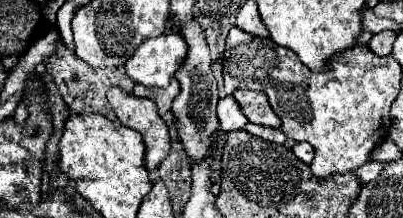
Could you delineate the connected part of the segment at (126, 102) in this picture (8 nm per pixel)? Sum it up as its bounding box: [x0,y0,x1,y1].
[106,86,170,172]

